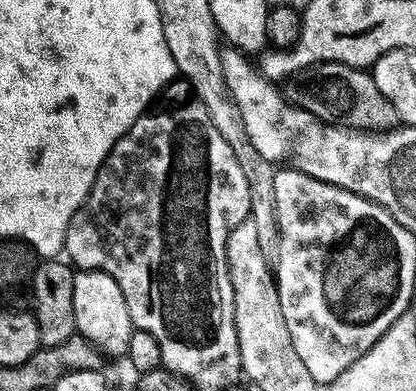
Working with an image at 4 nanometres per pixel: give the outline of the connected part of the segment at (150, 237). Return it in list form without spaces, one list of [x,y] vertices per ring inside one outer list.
[[[200,104],[192,105],[181,106],[178,110],[154,109],[142,114],[139,120],[135,120],[135,124],[131,124],[129,131],[117,141],[115,148],[111,148],[111,152],[103,160],[84,206],[77,209],[75,216],[71,216],[65,233],[64,253],[69,254],[68,261],[77,270],[102,270],[107,272],[107,276],[117,274],[115,284],[119,284],[119,289],[123,292],[123,300],[127,302],[127,312],[131,312],[134,327],[140,333],[142,330],[150,339],[161,338],[161,342],[165,342],[165,330],[161,330],[161,306],[173,306],[173,302],[181,302],[181,298],[213,298],[213,306],[229,306],[231,276],[227,268],[227,236],[242,220],[250,217],[251,192],[247,176],[243,176],[239,160],[235,160],[231,144],[227,144],[227,140],[219,136],[219,131],[215,129],[215,124],[211,124],[204,108]]]

